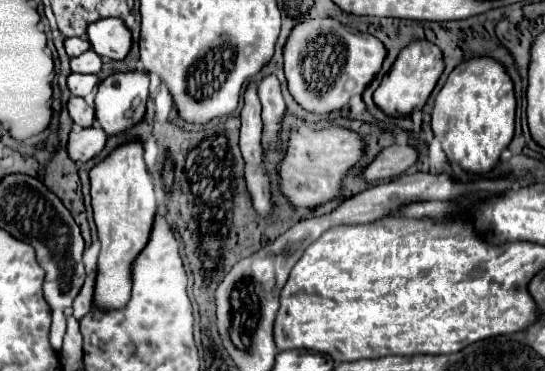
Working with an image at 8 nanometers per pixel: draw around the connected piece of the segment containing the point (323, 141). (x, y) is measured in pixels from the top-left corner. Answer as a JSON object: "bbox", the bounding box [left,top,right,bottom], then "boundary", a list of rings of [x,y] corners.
{"bbox":[278,127,366,209],"boundary":[[[346,127],[290,131],[288,147],[278,161],[280,193],[294,209],[314,209],[340,195],[346,173],[364,157],[366,141]]]}

